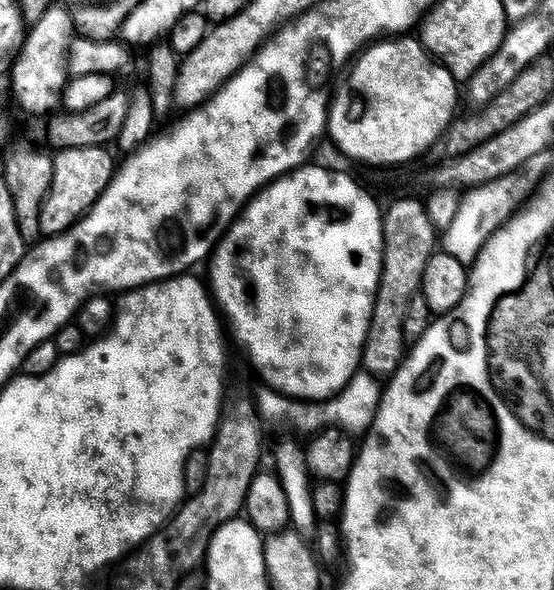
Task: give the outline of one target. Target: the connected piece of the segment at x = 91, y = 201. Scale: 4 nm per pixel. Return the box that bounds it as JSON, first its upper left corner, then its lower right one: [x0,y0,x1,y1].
[41,146,115,238]

